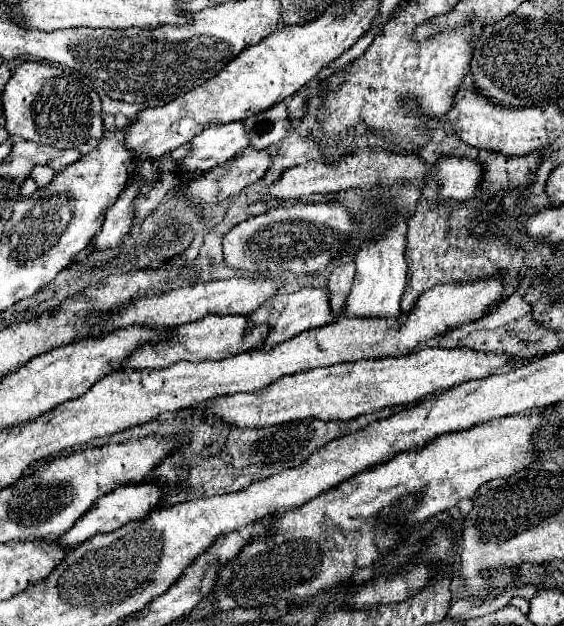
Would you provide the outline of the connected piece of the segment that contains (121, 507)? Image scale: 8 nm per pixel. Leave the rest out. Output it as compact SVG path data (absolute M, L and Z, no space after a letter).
M138 484L138 486L122 486L120 490L114 490L110 494L104 494L102 498L98 498L98 502L94 502L94 506L82 516L78 518L78 522L58 538L58 544L62 548L74 548L78 544L82 544L84 540L88 540L90 536L96 534L106 534L106 532L114 532L120 526L124 526L130 520L142 520L150 510L154 510L158 506L158 500L162 498L162 490L158 490L156 484Z

